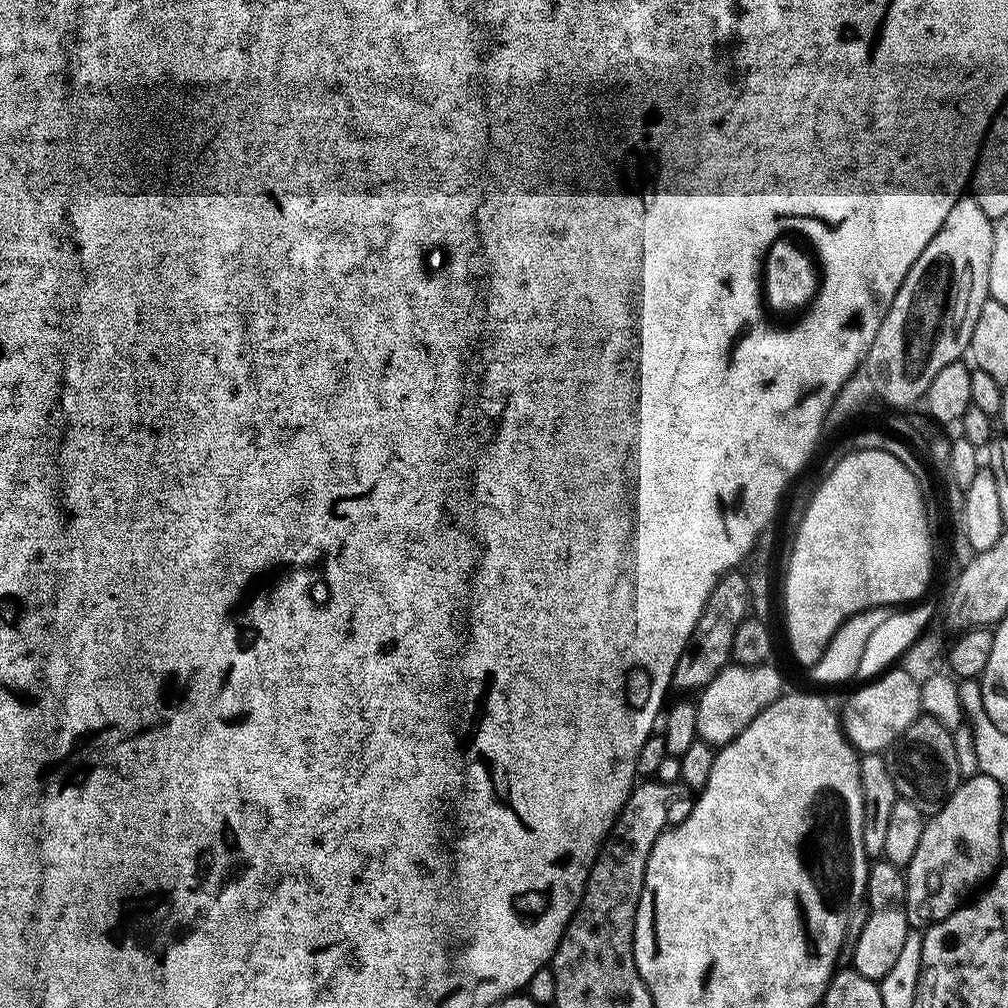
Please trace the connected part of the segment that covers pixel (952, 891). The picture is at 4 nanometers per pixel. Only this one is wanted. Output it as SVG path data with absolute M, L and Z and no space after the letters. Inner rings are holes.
M974 775L940 805L933 820L931 817L925 823L922 842L918 842L918 850L906 866L908 923L913 929L924 930L946 919L1001 867L1000 823L1006 806L1003 790L994 778Z

